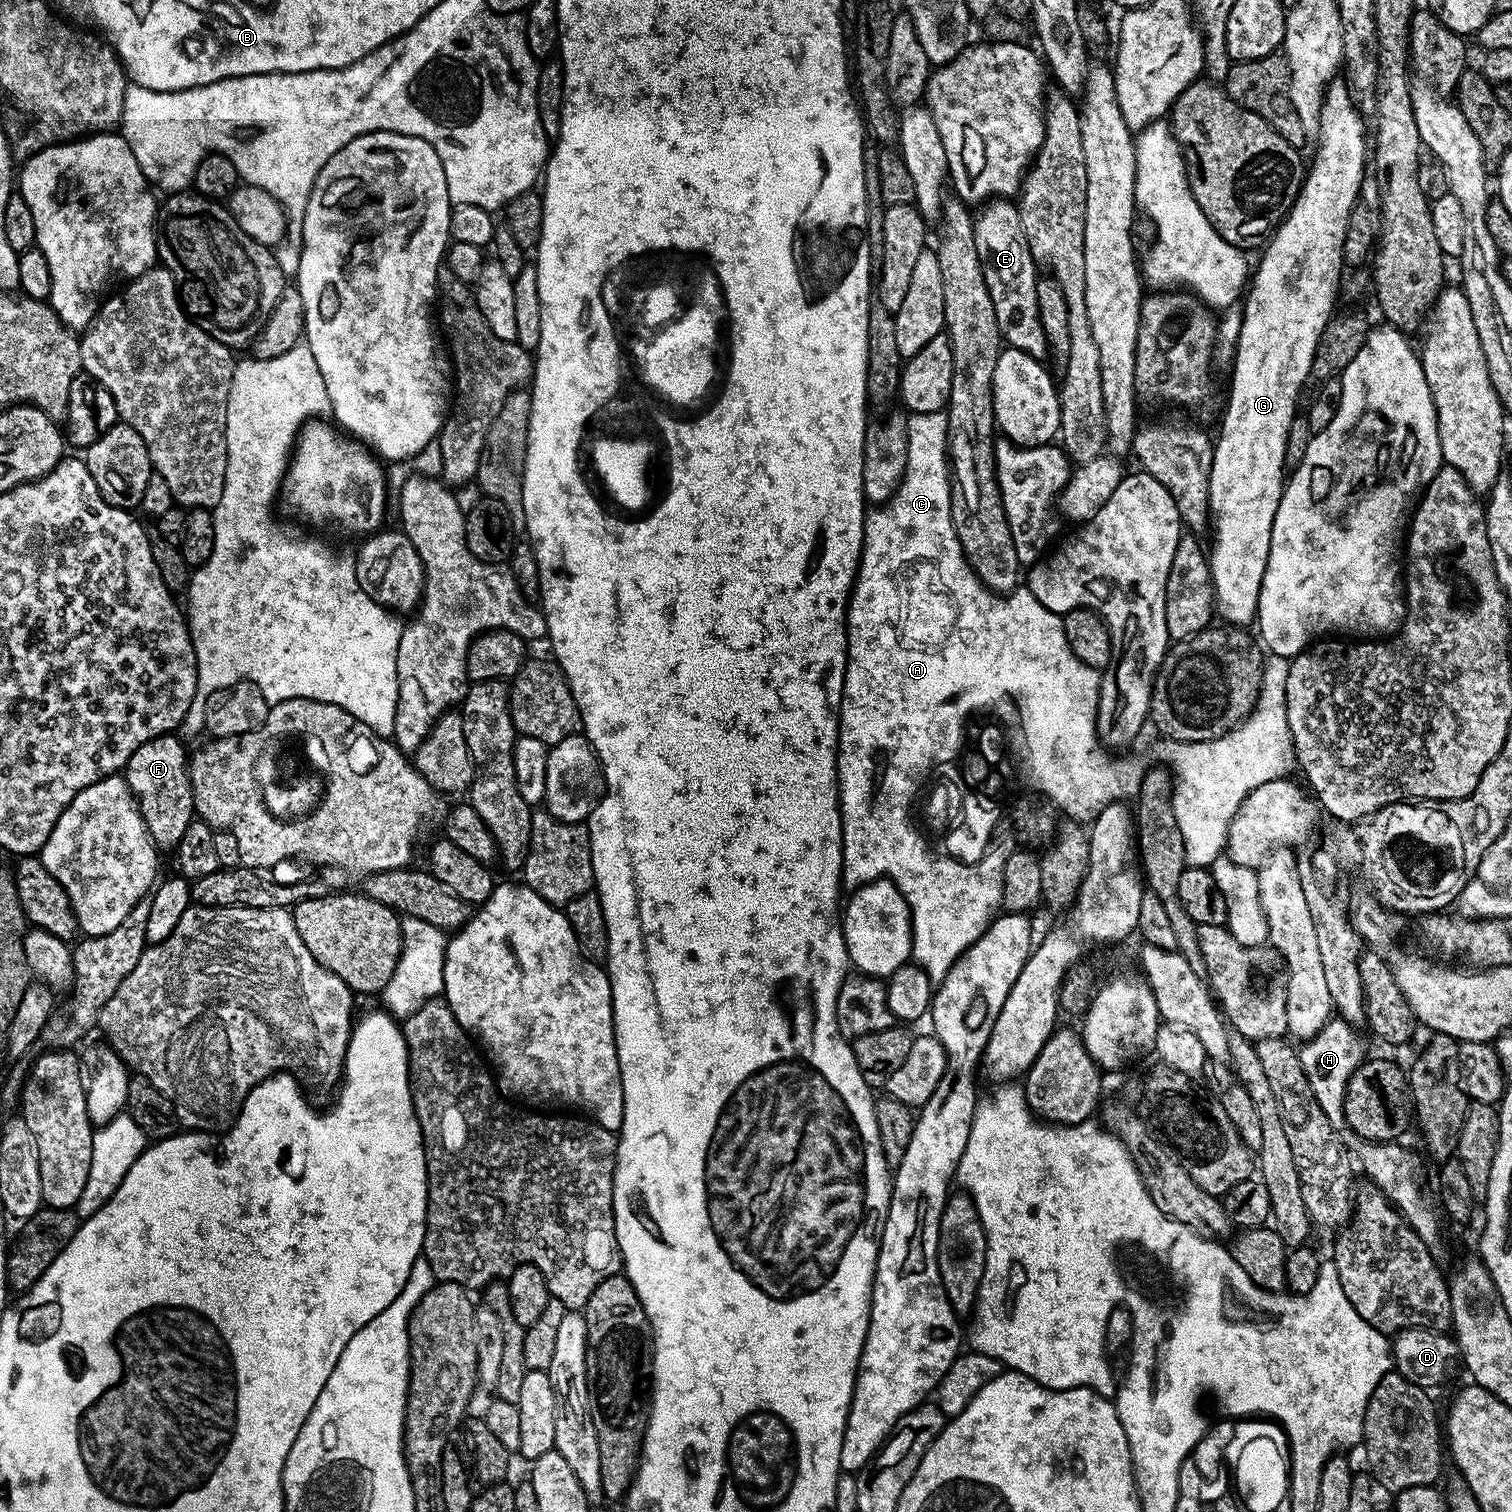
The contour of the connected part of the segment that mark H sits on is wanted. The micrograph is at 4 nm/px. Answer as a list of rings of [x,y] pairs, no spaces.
[[[1332,1018],[1321,1032],[1311,1040],[1303,1041],[1298,1048],[1302,1070],[1310,1082],[1310,1090],[1314,1090],[1314,1098],[1322,1108],[1322,1114],[1326,1114],[1326,1118],[1337,1130],[1345,1127],[1344,1098],[1350,1078],[1366,1059],[1363,1042],[1352,1032],[1355,1032],[1353,1025],[1339,1018]]]

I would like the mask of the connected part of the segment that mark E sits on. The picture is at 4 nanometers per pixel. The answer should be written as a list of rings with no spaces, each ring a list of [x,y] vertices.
[[[993,198],[975,213],[972,225],[978,262],[982,262],[986,290],[990,290],[990,302],[994,302],[994,318],[998,318],[1003,343],[1043,361],[1049,351],[1046,334],[1038,318],[1038,265],[1030,254],[1030,246],[1022,230],[1019,207],[1011,199]]]

